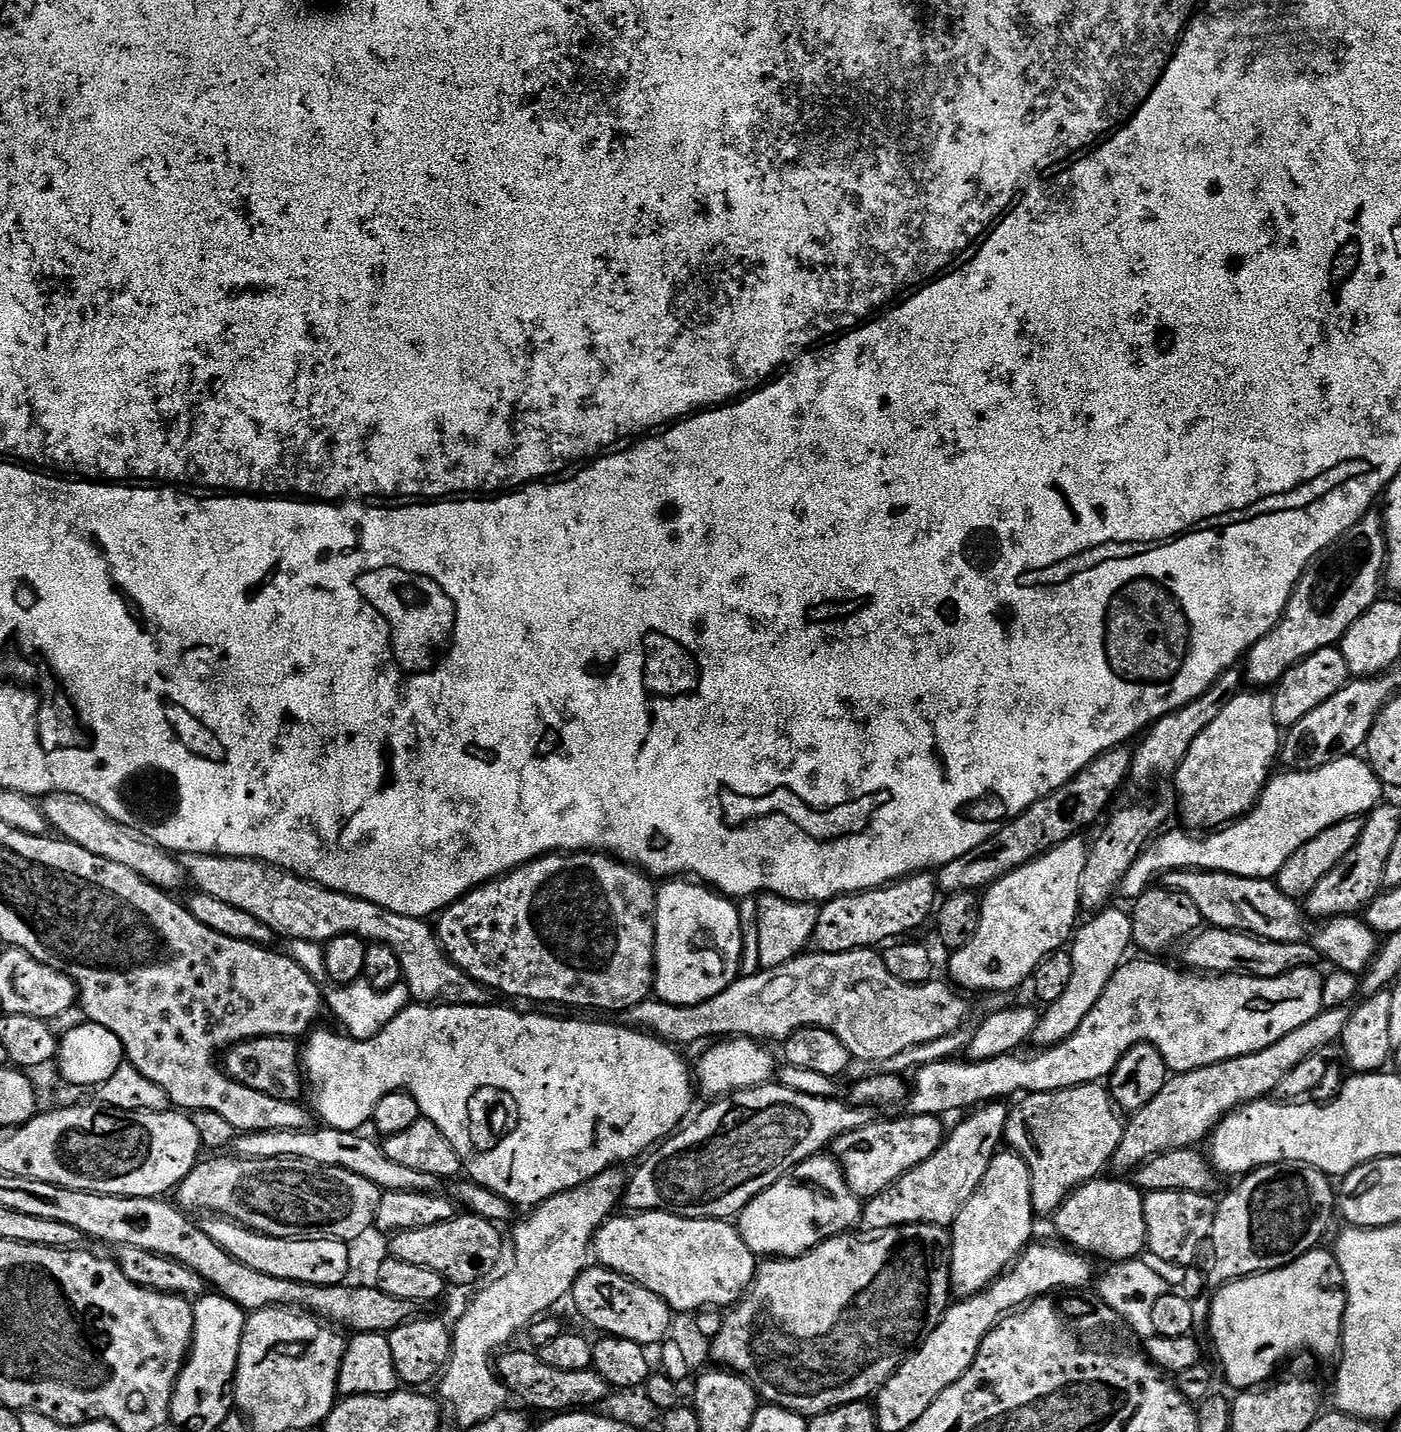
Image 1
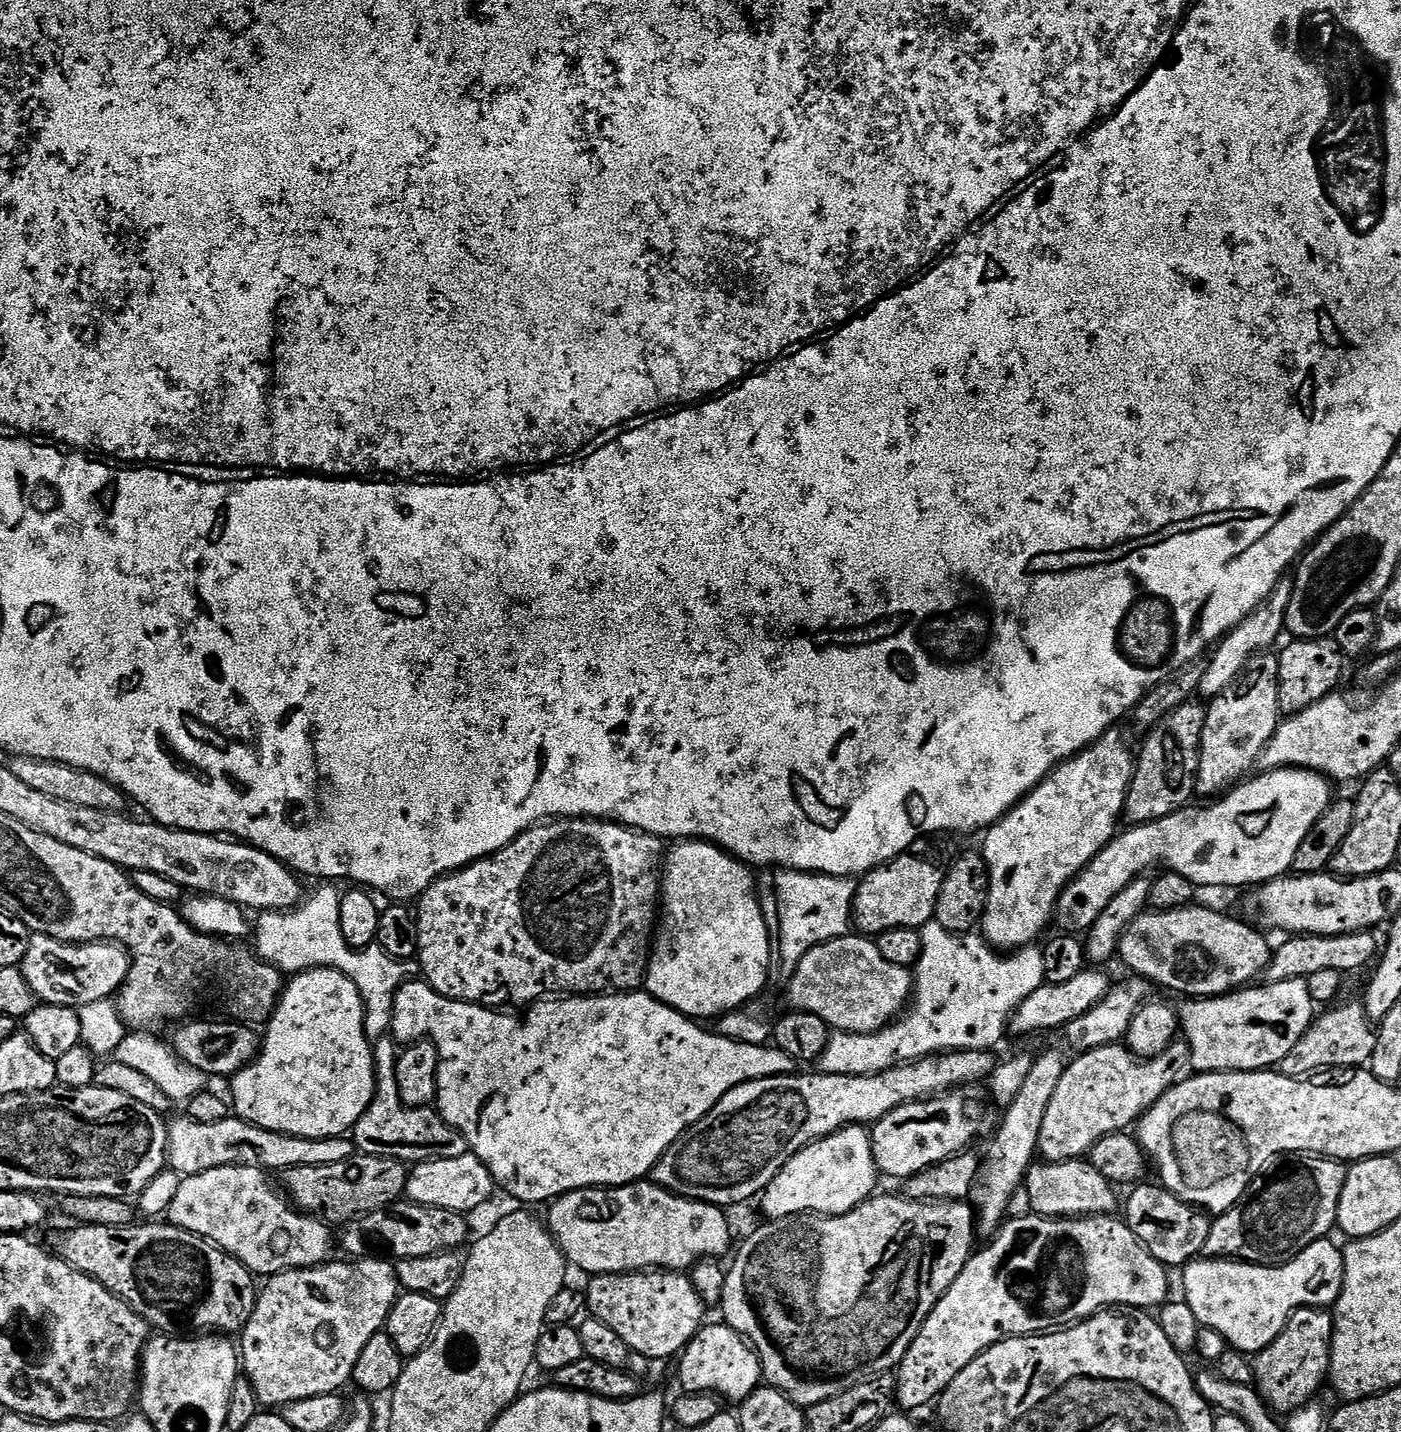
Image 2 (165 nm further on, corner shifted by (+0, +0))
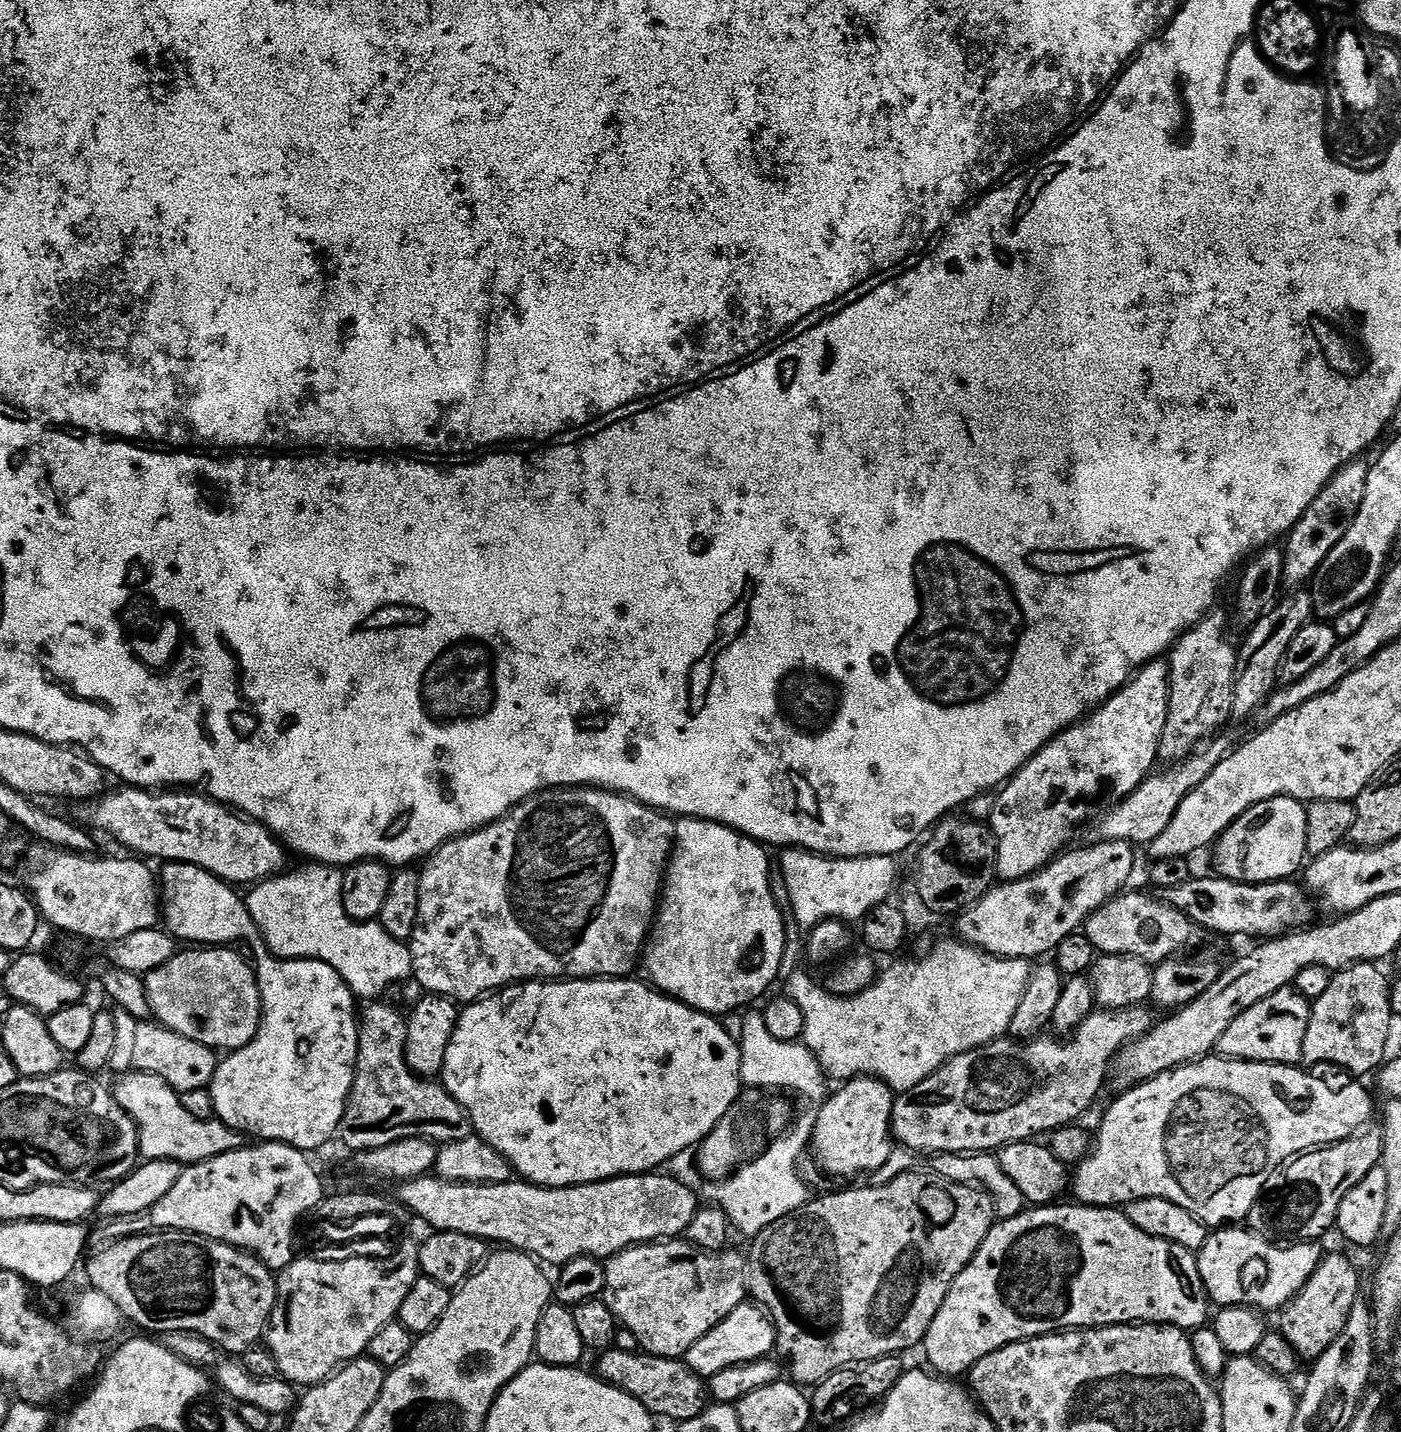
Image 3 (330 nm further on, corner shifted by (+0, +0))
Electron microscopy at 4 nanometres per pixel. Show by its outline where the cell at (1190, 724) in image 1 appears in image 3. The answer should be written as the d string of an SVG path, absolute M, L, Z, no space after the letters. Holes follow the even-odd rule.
M1357 458L1337 470L1334 478L1326 482L1322 494L1318 494L1318 498L1314 498L1314 502L1306 506L1306 514L1302 514L1302 518L1298 518L1292 531L1287 533L1282 544L1284 549L1282 578L1285 589L1303 589L1322 566L1326 554L1330 554L1330 550L1334 550L1334 546L1342 542L1342 534L1346 534L1350 522L1354 522L1354 514L1358 514L1358 506L1362 506L1362 498L1366 498L1366 478L1369 467L1367 459Z

